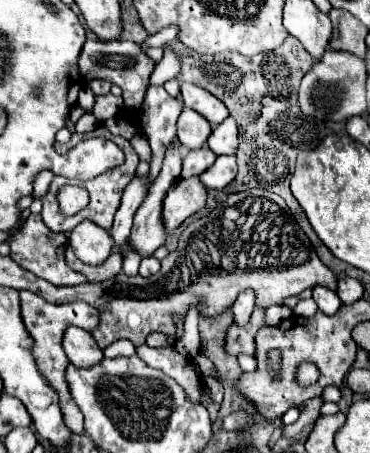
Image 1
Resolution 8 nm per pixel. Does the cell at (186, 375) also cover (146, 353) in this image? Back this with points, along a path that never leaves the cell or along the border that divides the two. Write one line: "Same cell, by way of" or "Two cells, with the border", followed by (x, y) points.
Same cell, by way of (167, 370)

